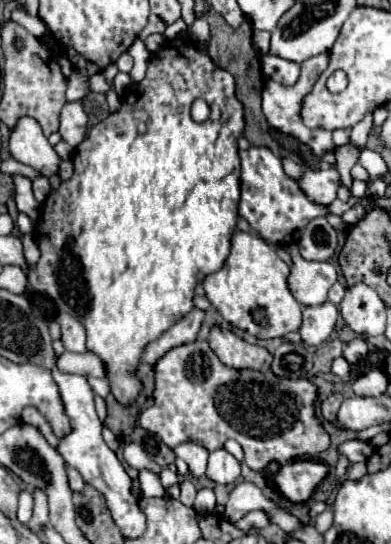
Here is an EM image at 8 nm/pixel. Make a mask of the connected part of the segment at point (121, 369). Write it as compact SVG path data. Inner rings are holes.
M214 65L212 73L208 77L204 77L204 83L196 83L192 91L174 93L170 87L168 87L168 91L157 91L151 86L147 83L140 83L137 87L133 87L121 99L122 109L116 115L110 115L106 121L94 125L88 131L86 139L76 147L74 157L72 157L74 175L68 181L62 181L62 185L56 191L52 191L52 195L48 195L48 199L44 201L44 207L40 213L42 223L38 223L38 231L36 231L36 241L38 241L42 257L28 275L30 291L46 293L48 297L54 299L54 303L60 311L70 313L74 319L78 319L84 325L86 337L88 337L86 349L90 353L98 355L102 359L104 367L108 367L106 377L108 377L112 395L122 405L134 405L136 397L142 391L142 381L138 379L136 371L138 371L144 347L148 343L152 343L152 339L158 339L168 327L172 327L172 323L176 323L176 319L182 319L188 311L192 311L194 309L194 301L192 301L194 287L200 281L204 281L206 275L212 275L212 273L220 271L220 267L224 267L224 261L230 255L230 239L236 231L238 201L240 201L240 159L238 159L236 139L242 135L244 115L242 115L242 107L240 107L240 101L236 99L234 91L232 91L232 95L224 95L224 91L220 91L220 69ZM198 98L208 101L210 107L210 116L204 123L192 121L192 117L189 115L189 108ZM167 100L173 103L167 105L164 103Z

